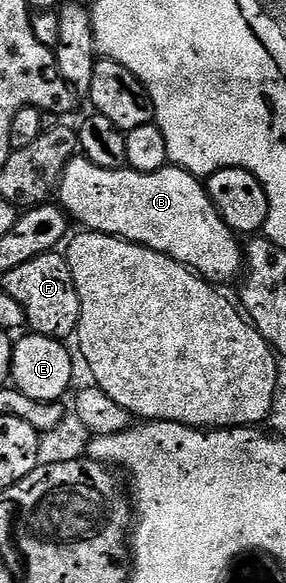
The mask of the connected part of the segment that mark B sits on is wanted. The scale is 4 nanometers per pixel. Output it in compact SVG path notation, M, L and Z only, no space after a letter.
M76 155L59 180L57 204L74 224L76 221L84 230L119 237L122 241L131 241L134 245L157 251L181 263L191 272L198 273L203 280L210 281L216 287L223 287L226 281L233 280L235 276L236 280L244 268L245 249L240 238L228 227L225 219L221 219L217 207L213 207L206 184L184 169L164 167L152 173L138 173L130 167L106 169L97 167L97 163L89 163L87 157Z

